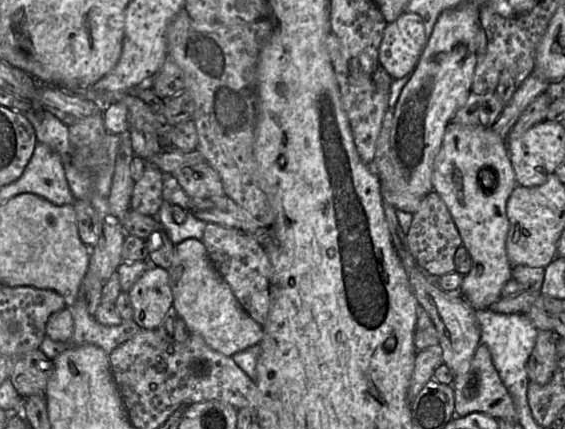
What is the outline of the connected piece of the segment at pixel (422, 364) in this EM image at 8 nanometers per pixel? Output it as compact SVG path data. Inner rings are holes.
M439 345L417 352L414 371L407 390L408 403L414 402L419 392L433 378L435 370L442 363L442 349Z

